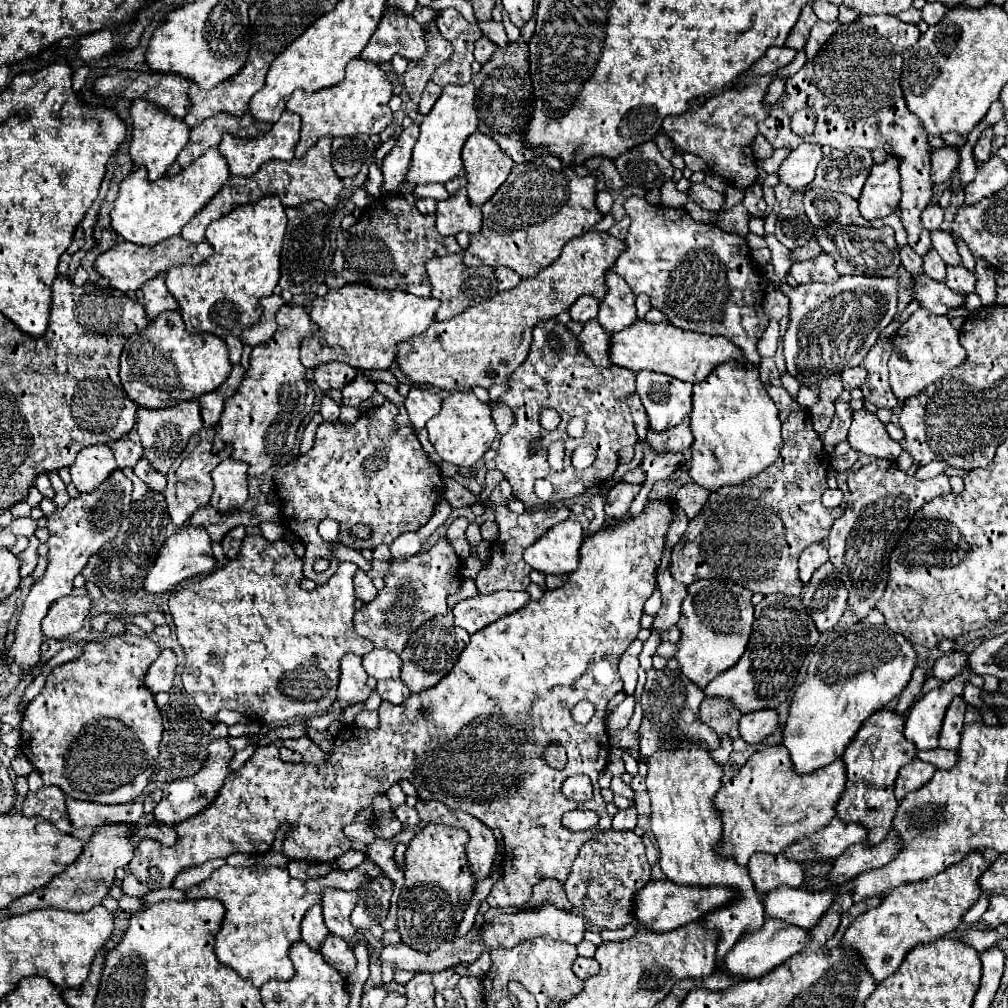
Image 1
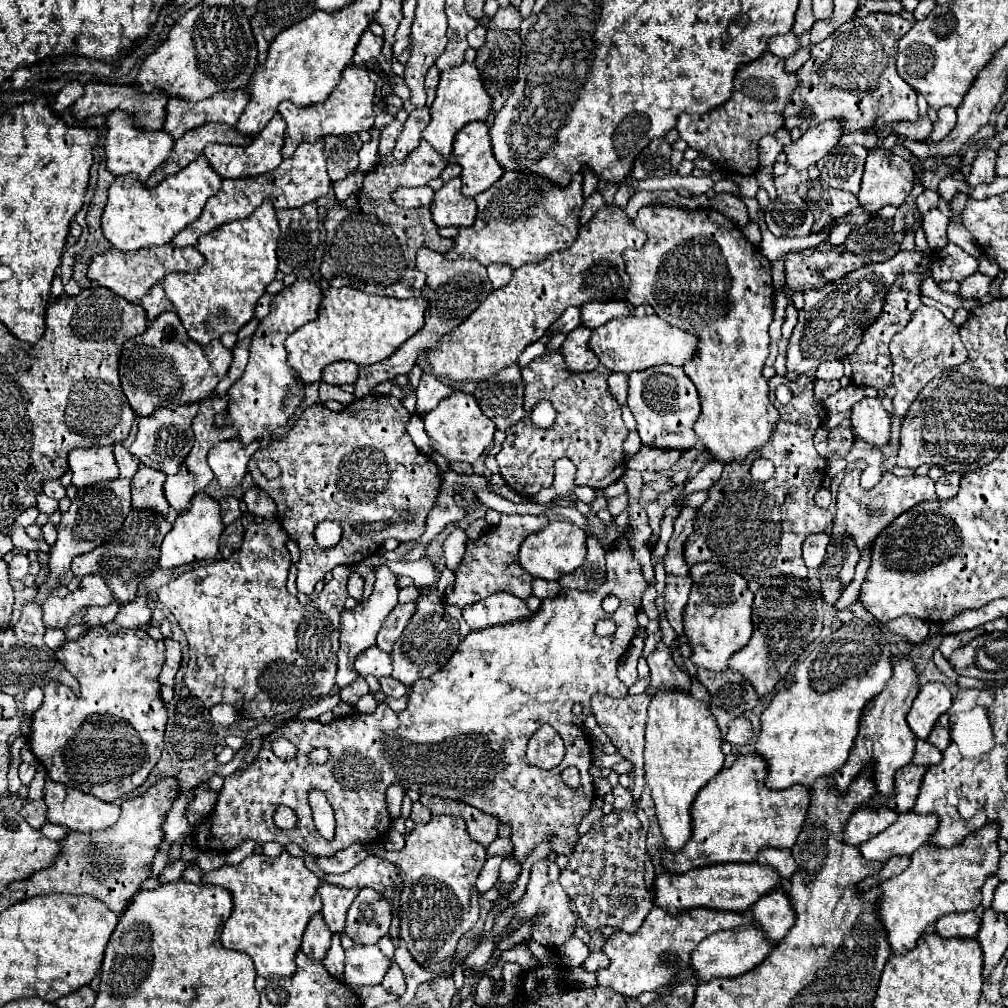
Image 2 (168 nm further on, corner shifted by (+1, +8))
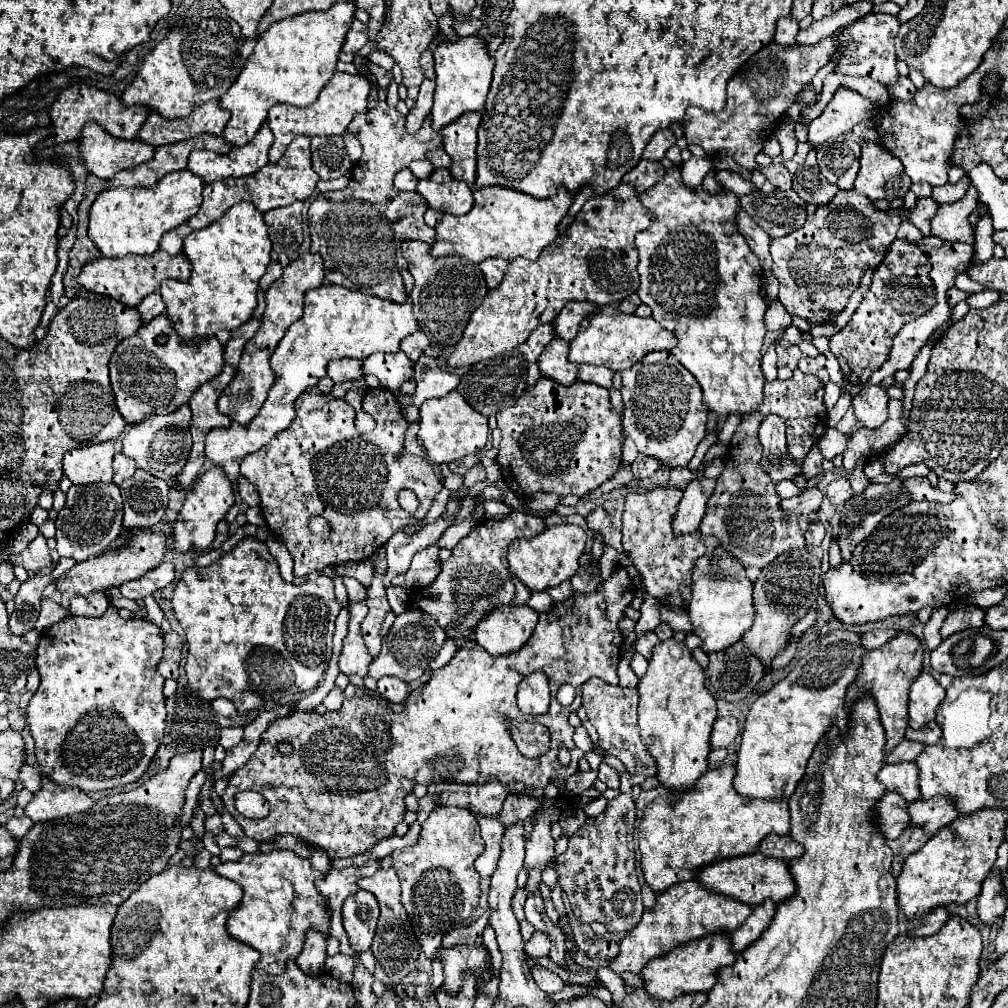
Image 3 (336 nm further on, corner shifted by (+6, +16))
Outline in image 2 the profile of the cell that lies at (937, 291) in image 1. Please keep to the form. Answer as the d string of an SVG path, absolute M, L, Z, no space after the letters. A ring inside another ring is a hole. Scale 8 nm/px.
M975 272L973 276L969 276L969 280L961 282L959 298L963 298L963 300L983 298L989 292L989 284L991 284L991 280L987 276L983 276L981 272Z

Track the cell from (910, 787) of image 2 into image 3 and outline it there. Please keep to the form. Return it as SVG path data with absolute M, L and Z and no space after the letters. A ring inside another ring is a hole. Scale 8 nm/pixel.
M916 762L904 764L884 764L878 772L878 782L882 782L888 790L902 794L908 802L920 800L920 786L918 786L918 766Z

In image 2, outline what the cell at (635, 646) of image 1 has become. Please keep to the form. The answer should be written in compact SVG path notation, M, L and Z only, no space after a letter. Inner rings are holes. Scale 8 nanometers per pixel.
M633 638L627 652L621 656L619 660L619 680L625 686L633 686L637 680L637 660L641 658L641 650L643 650L643 638Z

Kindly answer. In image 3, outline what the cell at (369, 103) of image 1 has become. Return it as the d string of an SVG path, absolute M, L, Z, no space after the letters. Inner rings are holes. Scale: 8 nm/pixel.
M336 72L332 80L322 88L320 96L316 98L314 104L306 108L296 108L296 106L272 106L268 112L268 126L272 134L276 136L272 148L270 148L270 162L278 162L282 154L286 152L288 144L296 136L340 136L348 124L352 122L354 114L366 112L368 106L368 94L370 94L370 82L360 76L360 74L342 74Z

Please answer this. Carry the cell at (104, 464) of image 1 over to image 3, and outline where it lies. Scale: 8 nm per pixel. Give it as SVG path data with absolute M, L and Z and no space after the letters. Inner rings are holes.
M102 442L98 446L66 452L64 474L72 480L72 484L112 482L112 458L114 458L112 442Z

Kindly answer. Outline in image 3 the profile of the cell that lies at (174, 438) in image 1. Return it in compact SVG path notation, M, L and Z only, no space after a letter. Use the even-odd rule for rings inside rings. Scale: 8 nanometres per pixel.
M186 404L184 408L178 408L172 414L158 416L152 414L140 424L132 426L126 436L124 436L124 454L136 462L138 468L150 472L152 476L164 480L170 488L176 488L176 476L182 472L188 454L192 448L192 438L190 438L190 406Z

